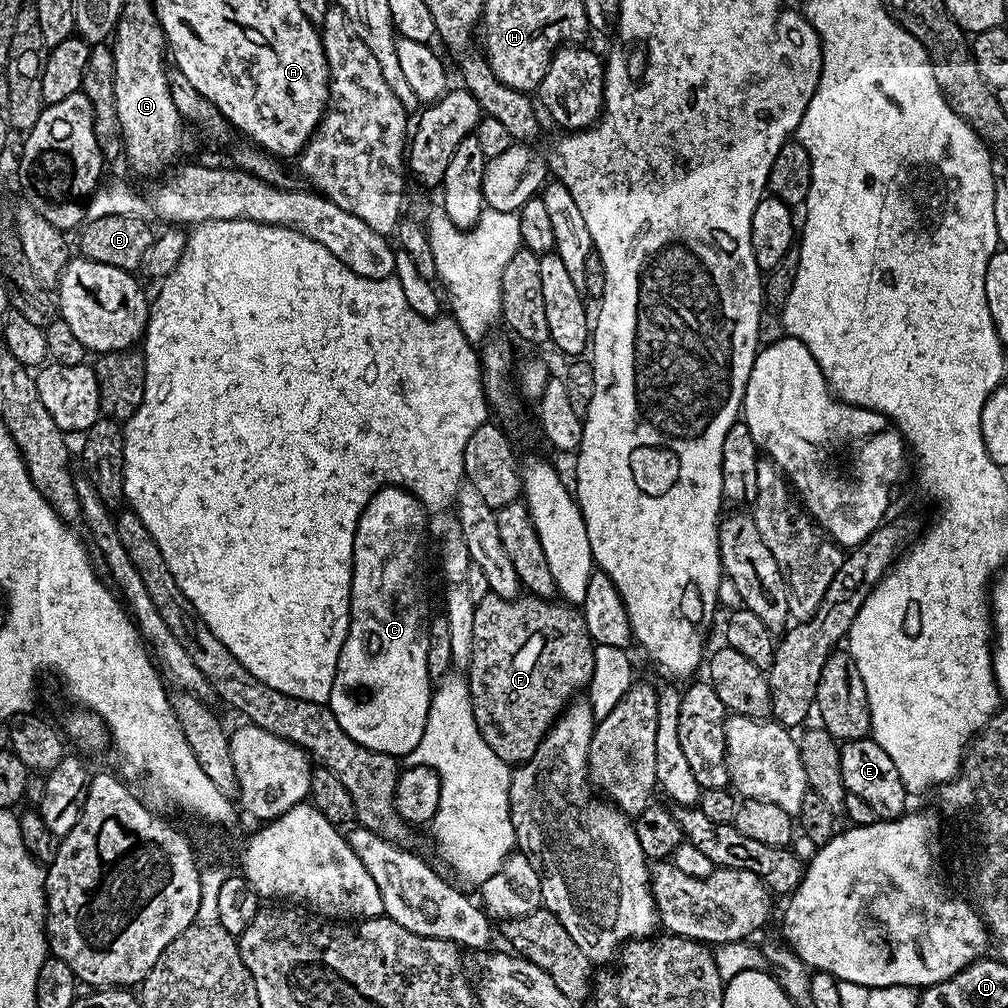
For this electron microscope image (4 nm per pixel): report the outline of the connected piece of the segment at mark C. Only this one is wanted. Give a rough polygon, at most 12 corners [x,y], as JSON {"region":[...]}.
{"region":[[377,488],[327,703],[403,758],[434,687],[421,497]]}

